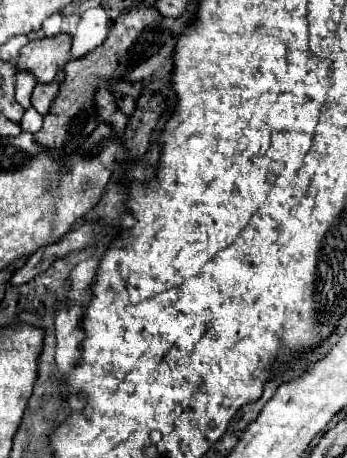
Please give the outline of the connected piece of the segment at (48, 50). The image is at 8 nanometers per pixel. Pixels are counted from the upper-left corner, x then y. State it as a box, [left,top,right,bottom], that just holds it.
[17,32,73,82]

